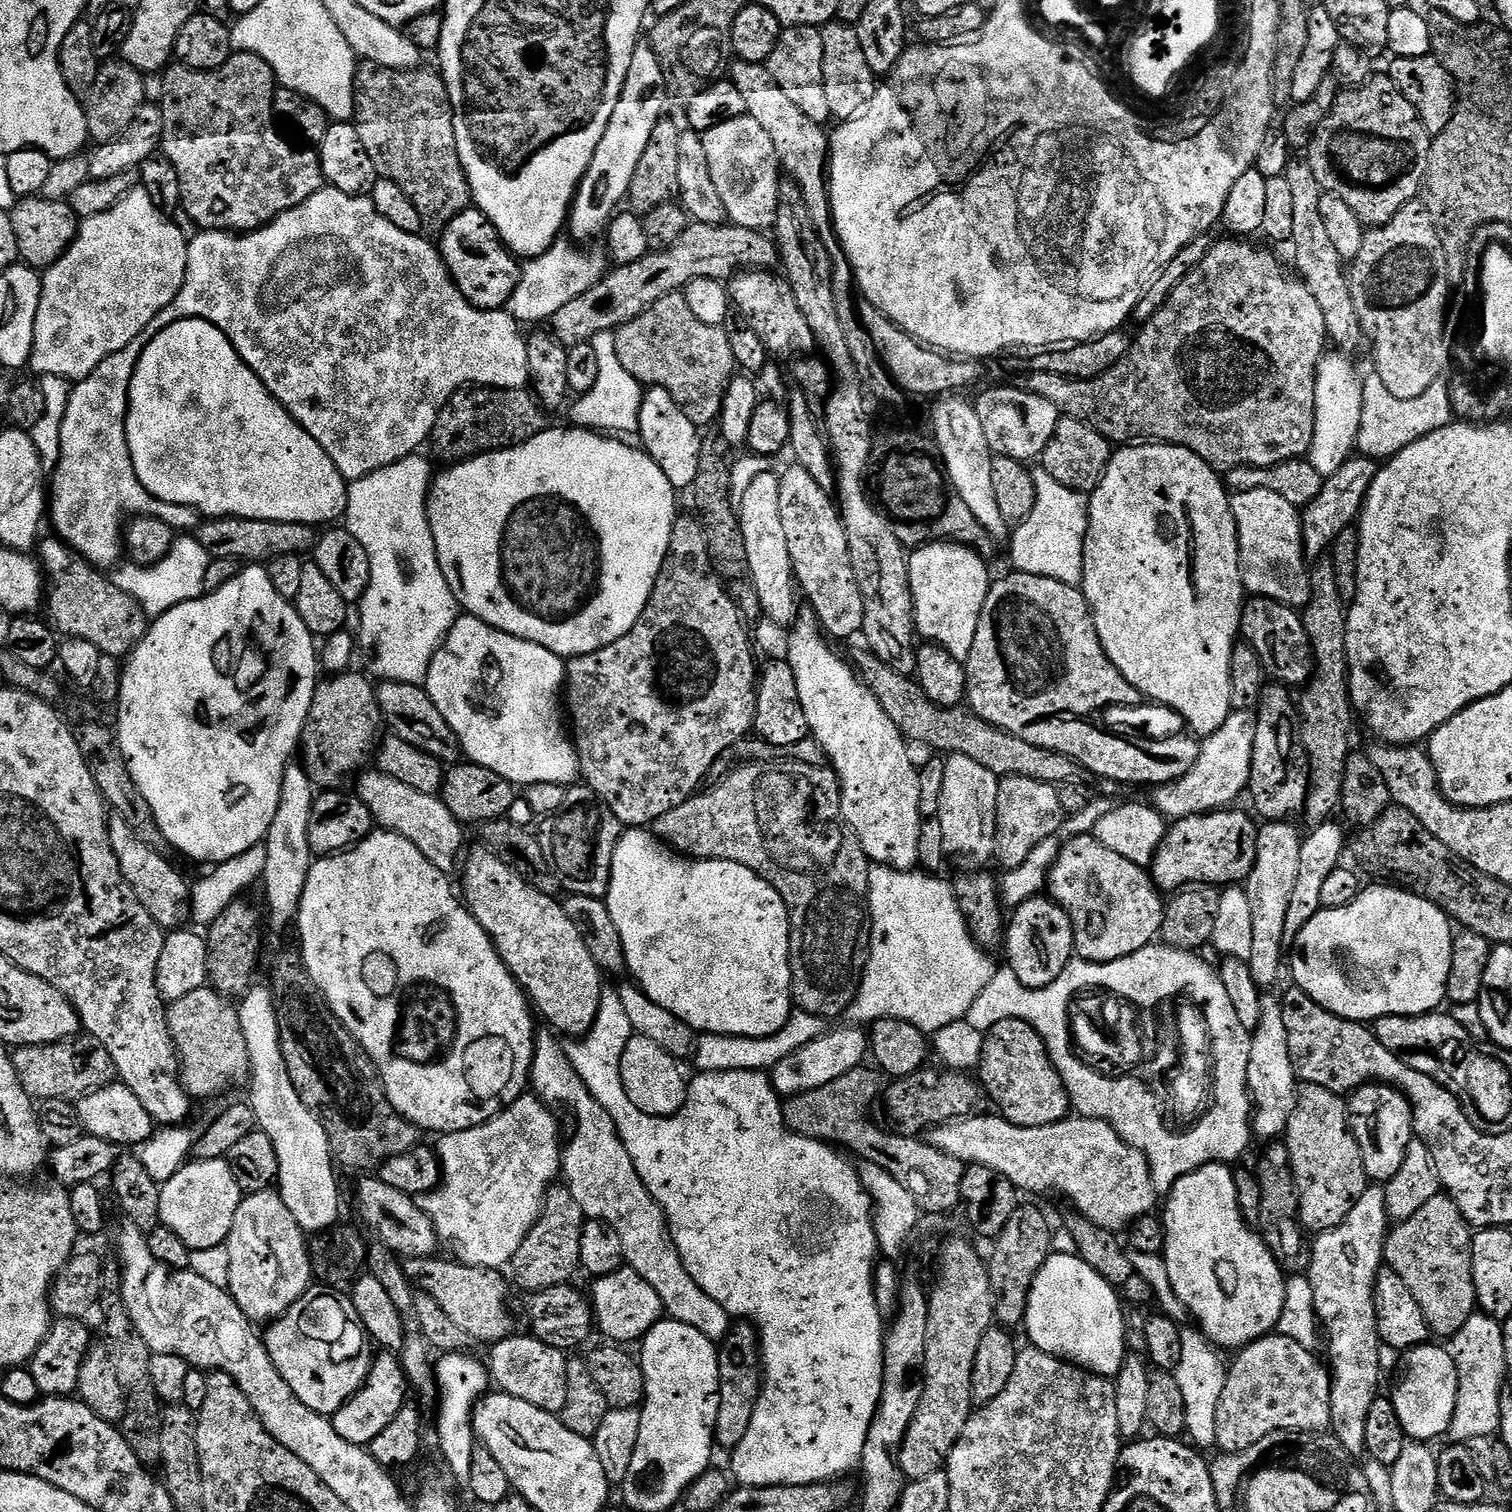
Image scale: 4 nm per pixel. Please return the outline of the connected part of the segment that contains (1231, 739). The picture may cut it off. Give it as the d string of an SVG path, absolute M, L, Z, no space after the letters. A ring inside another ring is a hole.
M1231 712L1210 736L1203 737L1198 762L1181 780L1162 784L1155 789L1151 803L1169 821L1175 822L1187 816L1203 816L1206 812L1227 809L1248 791L1250 766L1254 762L1254 738L1256 737L1256 713Z

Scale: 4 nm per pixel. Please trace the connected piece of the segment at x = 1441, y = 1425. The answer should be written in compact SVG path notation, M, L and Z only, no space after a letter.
M1435 1343L1421 1344L1418 1348L1408 1349L1404 1360L1404 1373L1396 1384L1396 1393L1391 1393L1390 1398L1394 1402L1394 1410L1398 1410L1398 1422L1402 1422L1404 1435L1412 1442L1433 1442L1440 1435L1447 1433L1452 1427L1452 1415L1454 1414L1454 1402L1458 1394L1458 1370L1447 1347L1435 1348Z

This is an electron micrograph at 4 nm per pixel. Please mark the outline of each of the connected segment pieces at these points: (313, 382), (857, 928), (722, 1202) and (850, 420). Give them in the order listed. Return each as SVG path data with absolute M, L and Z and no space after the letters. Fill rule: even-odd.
M325 186L318 194L306 198L306 202L286 210L278 218L274 218L272 223L264 228L259 228L257 232L237 234L200 230L195 234L197 236L193 235L188 241L186 278L182 282L182 290L178 290L174 302L170 302L170 306L166 306L166 310L162 310L162 314L158 314L158 318L154 318L154 322L150 322L150 326L146 326L146 330L142 330L142 334L138 334L138 338L134 338L134 342L130 342L130 346L126 346L126 350L118 350L118 354L110 354L110 358L106 358L106 362L102 362L102 366L93 370L85 380L73 383L68 393L64 426L60 430L60 460L54 465L53 472L56 473L53 476L51 473L50 476L50 524L52 520L53 526L56 527L55 535L59 539L80 553L89 564L97 569L109 570L108 568L112 567L115 569L121 563L120 555L125 555L126 536L122 531L122 525L125 523L124 512L128 518L153 516L177 530L196 530L202 523L202 517L196 509L162 502L157 496L148 493L146 486L142 486L142 482L138 482L132 465L132 455L128 449L128 435L124 429L128 391L142 354L146 350L146 346L150 346L152 339L174 322L205 320L218 326L218 330L222 330L222 334L226 334L226 338L230 338L230 342L238 350L240 357L272 389L273 398L279 404L284 405L288 413L306 430L306 434L310 434L322 446L322 450L326 450L326 454L330 454L330 460L334 462L334 466L338 466L338 470L348 482L366 478L386 466L397 464L402 458L419 453L423 449L420 447L423 444L425 447L429 443L432 431L436 429L436 423L440 421L444 409L448 407L452 397L461 390L467 389L469 386L522 388L529 383L527 381L530 380L527 339L525 333L520 333L522 328L518 321L504 310L487 312L485 308L473 308L472 303L462 295L458 286L453 282L437 245L433 241L431 244L430 241L424 240L423 235L406 234L406 230L398 230L398 226L386 222L386 218L382 218L382 214L378 214L378 210L372 205L368 196L342 194L342 190Z
M773 762L771 764L745 764L735 769L721 784L716 784L712 789L701 791L690 797L682 806L674 806L662 818L658 818L654 825L655 835L659 836L669 848L693 860L725 860L738 862L750 870L754 870L786 902L788 921L792 924L790 930L790 970L792 971L792 1003L799 1011L809 1012L815 1016L831 1018L843 1017L856 1000L864 971L868 965L868 951L872 945L872 914L868 910L868 870L870 861L862 850L856 835L851 832L840 815L840 780L831 767L806 766L795 762Z
M606 990L600 995L594 1026L585 1036L569 1039L564 1044L564 1052L570 1058L578 1078L582 1078L592 1097L599 1102L602 1110L610 1114L617 1130L622 1134L626 1150L634 1162L634 1170L638 1170L638 1178L642 1178L653 1200L664 1208L664 1216L670 1221L672 1237L680 1249L681 1258L686 1262L688 1272L696 1277L696 1281L702 1284L706 1291L711 1292L712 1297L720 1302L722 1310L726 1310L729 1317L743 1318L755 1324L760 1334L762 1361L760 1397L754 1406L754 1418L750 1418L750 1430L746 1430L746 1438L742 1438L742 1442L738 1442L738 1446L731 1449L731 1475L737 1485L746 1488L765 1488L769 1484L823 1484L847 1477L844 1476L847 1472L855 1473L859 1469L862 1446L866 1446L866 1434L870 1430L870 1422L874 1418L882 1394L886 1331L886 1321L878 1310L872 1281L878 1263L874 1205L870 1194L862 1186L857 1165L847 1155L837 1151L833 1145L826 1144L822 1140L799 1136L786 1127L782 1097L772 1089L772 1078L767 1071L700 1072L693 1080L691 1077L688 1097L684 1100L680 1111L675 1112L673 1116L642 1114L642 1110L638 1110L634 1102L630 1102L626 1086L622 1086L620 1073L622 1054L626 1054L626 1042L633 1034L630 1018L626 1018L626 1009L622 1007L619 991Z
M791 178L780 181L780 198L778 214L774 225L774 239L776 248L780 252L782 275L787 280L790 290L794 290L794 302L798 302L798 310L806 314L806 323L810 330L814 330L819 351L826 361L831 375L840 381L835 381L826 403L823 405L822 424L826 429L826 439L831 447L836 469L836 492L838 493L838 507L840 518L846 530L846 542L850 550L850 562L854 566L854 578L858 582L858 590L862 590L864 603L864 627L862 640L865 640L867 651L873 652L890 670L898 670L898 674L915 677L916 650L918 647L918 633L914 606L912 605L912 591L908 577L908 556L905 545L896 536L896 529L887 515L868 497L868 463L872 460L872 404L866 391L866 380L856 364L854 354L851 353L848 341L848 328L840 315L834 286L832 285L832 255L826 250L814 222L810 222L810 210L806 210L806 202L802 202L802 190Z

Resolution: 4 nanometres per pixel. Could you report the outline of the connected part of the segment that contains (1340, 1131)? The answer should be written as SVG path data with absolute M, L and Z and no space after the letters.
M1305 1087L1297 1095L1294 1114L1290 1114L1286 1143L1300 1195L1300 1222L1305 1233L1319 1234L1338 1226L1370 1186L1366 1166L1362 1166L1362 1150L1348 1124L1345 1097L1325 1088Z

